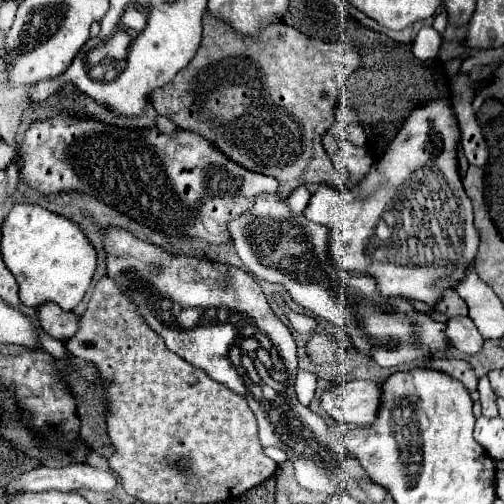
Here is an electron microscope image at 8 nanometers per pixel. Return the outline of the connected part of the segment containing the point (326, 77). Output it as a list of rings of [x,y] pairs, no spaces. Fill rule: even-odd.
[[[208,12],[202,18],[204,40],[194,60],[176,74],[176,78],[150,96],[156,112],[172,120],[178,128],[200,132],[226,158],[250,172],[274,176],[280,182],[278,194],[290,196],[294,188],[310,182],[336,180],[336,168],[322,148],[324,132],[334,124],[334,108],[346,80],[362,68],[362,56],[346,42],[312,40],[306,34],[286,26],[268,26],[260,40],[244,38]]]

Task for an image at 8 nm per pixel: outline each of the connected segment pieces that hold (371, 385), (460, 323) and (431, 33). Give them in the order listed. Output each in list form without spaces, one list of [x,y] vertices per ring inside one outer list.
[[[354,380],[346,384],[336,384],[326,390],[320,398],[320,406],[344,424],[370,426],[378,416],[382,402],[382,382]]]
[[[468,316],[450,318],[446,322],[446,334],[448,334],[452,346],[466,354],[476,354],[484,348],[484,338]]]
[[[422,26],[422,30],[412,42],[412,54],[420,60],[434,60],[438,58],[440,44],[442,44],[442,38],[438,36],[438,32],[432,26]]]

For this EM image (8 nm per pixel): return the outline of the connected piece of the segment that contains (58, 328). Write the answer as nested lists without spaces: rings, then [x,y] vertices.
[[[48,302],[48,304],[42,304],[38,308],[38,316],[40,316],[40,322],[42,326],[46,328],[46,332],[56,338],[56,340],[68,340],[70,336],[76,334],[76,330],[80,328],[80,322],[76,318],[74,312],[64,312],[60,306]]]

